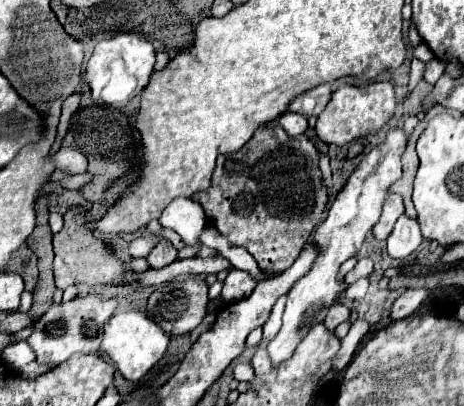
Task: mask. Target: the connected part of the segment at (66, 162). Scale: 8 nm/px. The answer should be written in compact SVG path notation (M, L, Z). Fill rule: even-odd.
M60 149L56 155L56 169L62 169L66 173L86 173L86 157L80 151L72 151L72 149Z

